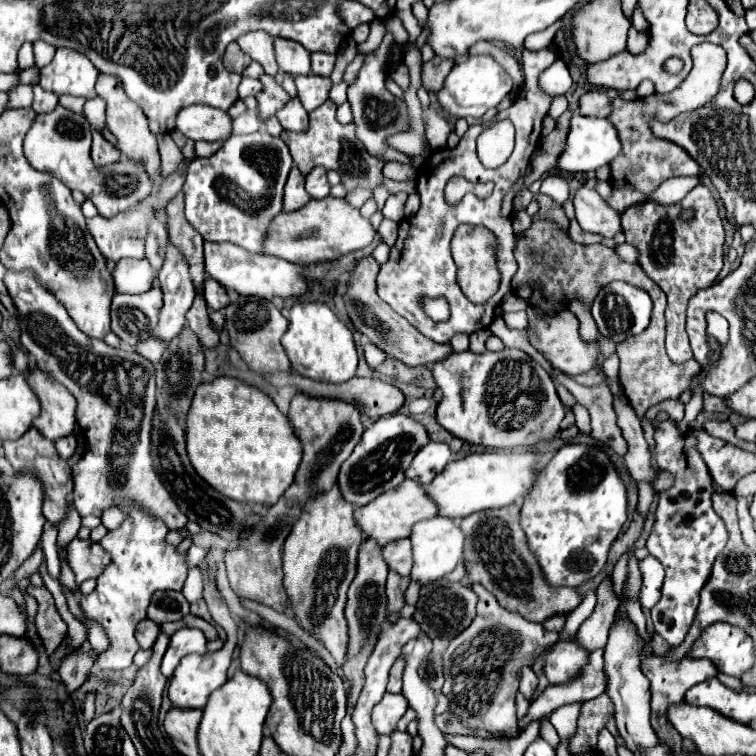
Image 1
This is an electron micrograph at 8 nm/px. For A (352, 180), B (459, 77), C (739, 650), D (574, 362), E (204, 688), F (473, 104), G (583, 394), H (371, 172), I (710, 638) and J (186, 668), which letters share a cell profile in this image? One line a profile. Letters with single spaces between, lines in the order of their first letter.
A H
B F
C I
D
E J
G

